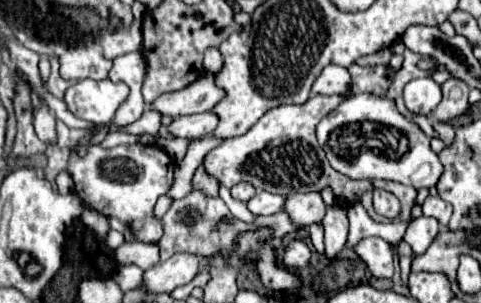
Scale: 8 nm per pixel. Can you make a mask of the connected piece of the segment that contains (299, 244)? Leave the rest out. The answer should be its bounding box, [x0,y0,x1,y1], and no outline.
[283,239,311,269]

